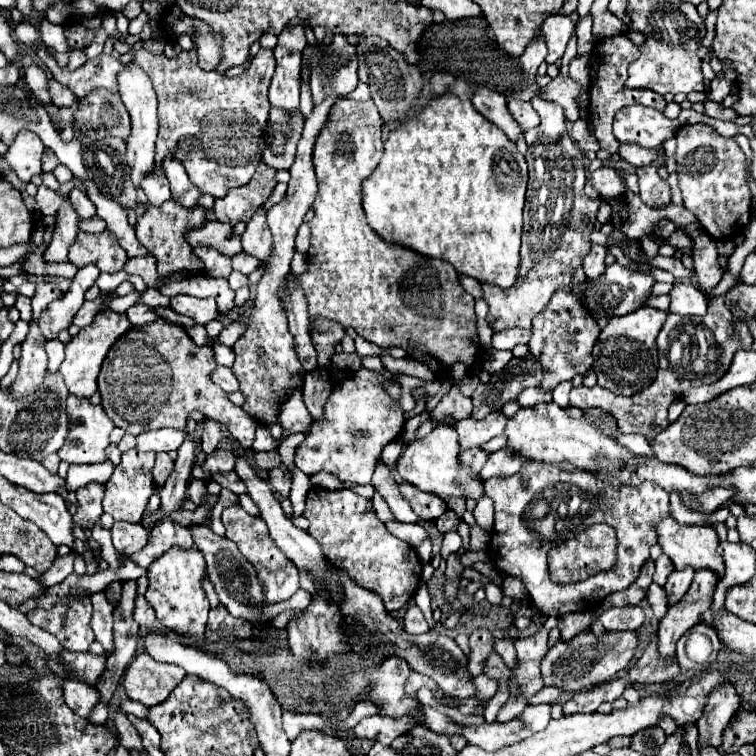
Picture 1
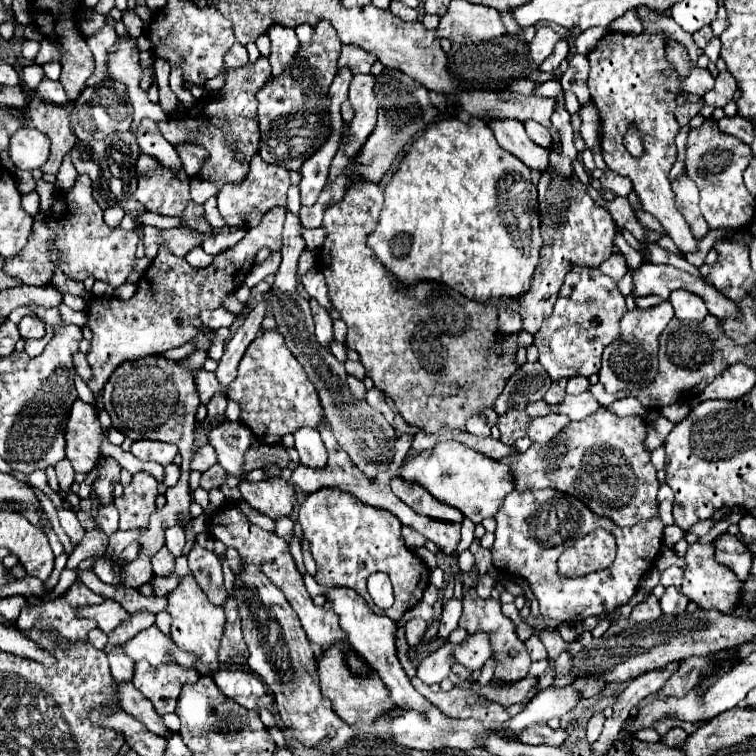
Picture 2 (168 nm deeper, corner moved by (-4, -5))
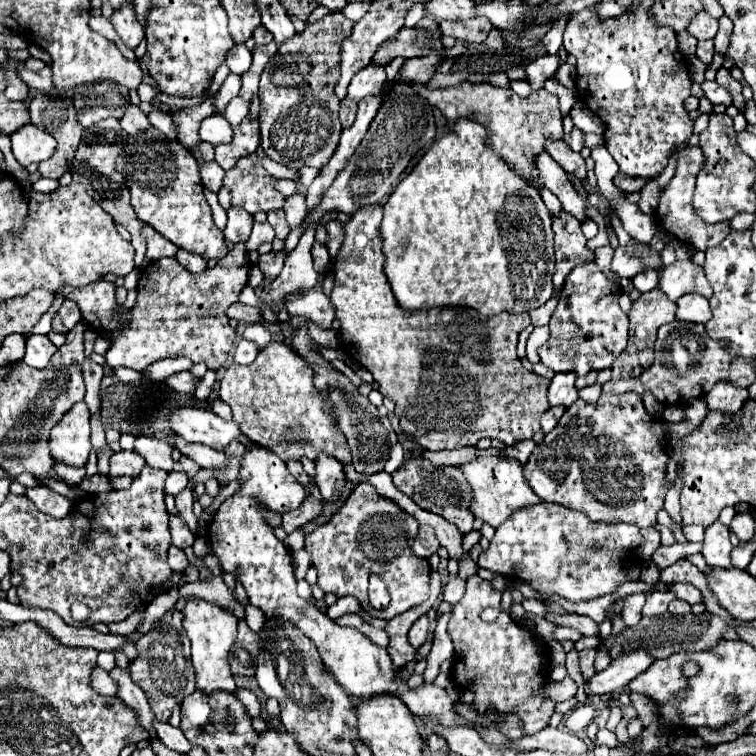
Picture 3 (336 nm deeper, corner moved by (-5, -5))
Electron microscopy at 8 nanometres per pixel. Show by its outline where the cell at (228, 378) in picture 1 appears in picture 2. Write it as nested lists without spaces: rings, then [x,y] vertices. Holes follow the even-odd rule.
[[[196,369],[194,371],[194,383],[196,383],[201,403],[208,403],[210,397],[220,389],[218,381],[216,381],[216,375],[208,373],[204,369]]]

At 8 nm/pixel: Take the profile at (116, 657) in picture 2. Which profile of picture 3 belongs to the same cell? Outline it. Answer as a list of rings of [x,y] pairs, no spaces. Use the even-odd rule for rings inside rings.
[[[115,667],[115,669],[109,671],[109,675],[117,683],[117,697],[127,707],[131,707],[137,713],[141,725],[151,733],[151,737],[155,737],[155,731],[151,727],[151,723],[153,723],[153,711],[151,711],[151,707],[149,707],[149,703],[145,699],[145,693],[141,691],[141,687],[137,683],[133,683],[133,679],[131,679],[131,675],[129,675],[127,669]]]

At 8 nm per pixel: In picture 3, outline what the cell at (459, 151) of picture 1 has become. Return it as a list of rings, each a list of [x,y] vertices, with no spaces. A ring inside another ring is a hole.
[[[459,119],[453,127],[453,131],[441,135],[439,139],[433,141],[433,145],[425,151],[425,155],[419,159],[419,163],[401,179],[401,183],[395,187],[395,191],[389,195],[387,203],[383,205],[383,223],[381,223],[381,235],[383,235],[383,255],[385,255],[385,265],[383,271],[389,279],[389,285],[393,289],[393,295],[401,307],[407,311],[421,311],[421,309],[431,309],[431,307],[441,307],[441,305],[465,305],[477,309],[481,315],[497,315],[501,311],[509,313],[521,313],[521,311],[531,311],[539,305],[543,305],[551,295],[553,295],[553,231],[551,231],[551,213],[547,211],[545,203],[541,201],[539,191],[523,177],[519,177],[505,161],[501,155],[493,151],[493,147],[487,143],[487,131],[483,125],[471,119]]]

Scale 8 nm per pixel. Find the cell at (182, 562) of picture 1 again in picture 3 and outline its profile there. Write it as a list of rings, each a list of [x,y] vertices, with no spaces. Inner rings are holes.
[[[189,597],[183,607],[183,627],[185,635],[191,641],[191,659],[197,673],[197,689],[203,689],[205,693],[211,691],[235,691],[235,681],[229,671],[229,649],[237,637],[237,617],[227,613],[225,609],[217,607],[211,601],[205,601],[201,597]]]

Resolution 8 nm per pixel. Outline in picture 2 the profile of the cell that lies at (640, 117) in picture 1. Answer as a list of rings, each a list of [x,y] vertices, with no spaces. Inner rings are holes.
[[[630,129],[630,131],[626,133],[624,143],[626,143],[626,149],[628,149],[632,155],[642,155],[642,137],[638,135],[638,131]]]

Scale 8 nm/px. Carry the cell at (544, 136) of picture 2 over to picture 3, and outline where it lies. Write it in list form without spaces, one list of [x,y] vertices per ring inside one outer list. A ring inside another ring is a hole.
[[[547,139],[545,151],[547,151],[567,173],[571,173],[571,175],[579,177],[581,181],[585,181],[585,177],[587,177],[585,159],[583,159],[579,153],[571,151],[561,139]]]

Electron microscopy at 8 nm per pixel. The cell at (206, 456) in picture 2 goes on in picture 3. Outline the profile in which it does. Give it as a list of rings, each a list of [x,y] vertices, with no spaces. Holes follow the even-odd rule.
[[[181,457],[177,463],[175,463],[175,467],[173,467],[175,471],[185,471],[187,473],[187,477],[195,477],[197,475],[197,471],[201,469],[193,459],[187,459],[187,457]]]

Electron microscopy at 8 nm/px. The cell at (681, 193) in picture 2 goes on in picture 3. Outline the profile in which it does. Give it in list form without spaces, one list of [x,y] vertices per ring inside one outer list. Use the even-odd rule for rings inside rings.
[[[687,145],[679,153],[679,163],[677,163],[675,177],[669,181],[669,185],[661,193],[659,207],[657,207],[657,219],[659,219],[659,223],[661,223],[661,227],[663,227],[665,233],[669,233],[677,241],[681,241],[681,243],[685,243],[685,245],[689,245],[693,249],[705,251],[705,249],[721,243],[731,229],[729,229],[729,223],[723,223],[723,225],[707,225],[705,221],[699,219],[699,215],[693,209],[691,199],[693,199],[693,191],[695,191],[695,177],[699,173],[701,165],[703,165],[703,153],[701,153],[699,147],[689,147]]]

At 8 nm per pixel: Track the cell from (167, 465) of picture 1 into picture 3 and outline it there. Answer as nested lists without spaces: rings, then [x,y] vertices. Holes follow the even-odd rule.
[[[171,471],[165,481],[165,493],[177,495],[187,487],[187,483],[189,483],[189,477],[183,475],[183,471]]]

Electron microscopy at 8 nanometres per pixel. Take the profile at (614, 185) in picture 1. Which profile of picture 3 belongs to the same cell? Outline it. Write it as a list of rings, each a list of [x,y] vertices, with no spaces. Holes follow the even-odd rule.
[[[619,173],[619,175],[615,175],[613,183],[615,183],[615,187],[619,187],[621,191],[635,193],[635,191],[641,191],[641,187],[643,187],[647,181],[643,181],[643,179],[635,179],[635,177],[629,177],[629,175]]]

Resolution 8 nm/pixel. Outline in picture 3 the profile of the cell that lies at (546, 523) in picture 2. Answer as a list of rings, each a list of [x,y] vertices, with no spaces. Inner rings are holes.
[[[537,503],[531,507],[521,507],[497,527],[489,549],[479,555],[479,567],[485,567],[493,573],[501,573],[509,579],[527,581],[543,597],[559,595],[571,603],[581,603],[581,601],[593,601],[603,595],[615,593],[623,583],[627,583],[629,573],[635,567],[633,553],[639,551],[643,543],[645,539],[635,525],[597,523],[597,521],[591,521],[587,515],[573,511],[569,507],[563,507],[559,503]],[[595,543],[601,543],[603,549],[593,551],[591,545]]]

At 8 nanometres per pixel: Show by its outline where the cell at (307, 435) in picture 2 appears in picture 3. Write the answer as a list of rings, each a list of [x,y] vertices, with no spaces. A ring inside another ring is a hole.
[[[317,455],[315,485],[319,487],[319,493],[325,501],[335,501],[345,485],[343,465],[337,459],[331,459],[329,455]]]

